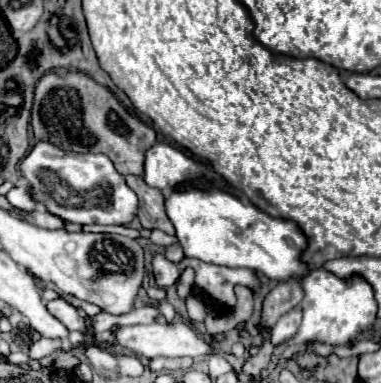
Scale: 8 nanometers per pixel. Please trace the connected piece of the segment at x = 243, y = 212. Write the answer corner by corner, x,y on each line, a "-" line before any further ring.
189,185
167,189
165,209
187,257
223,267
247,267
279,281
305,275
305,265
299,261
299,255
307,239
293,221
275,219
255,205
243,203
235,195
215,187
201,189

